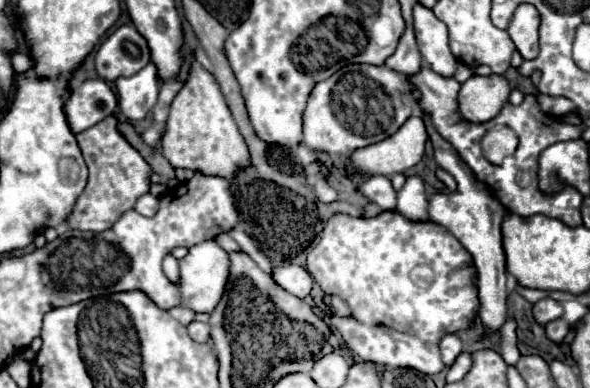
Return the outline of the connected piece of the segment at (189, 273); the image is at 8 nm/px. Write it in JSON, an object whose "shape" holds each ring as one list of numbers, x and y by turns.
{"shape":[[203,241,189,249,189,253,179,259,179,291,183,297,183,305,195,313,211,313,221,299,229,277,229,259,227,253,215,241]]}

